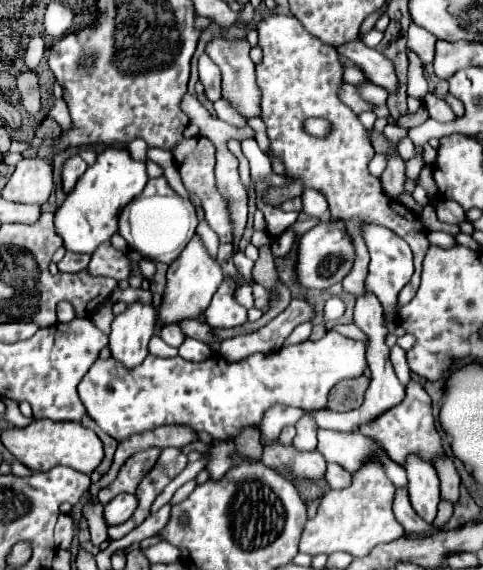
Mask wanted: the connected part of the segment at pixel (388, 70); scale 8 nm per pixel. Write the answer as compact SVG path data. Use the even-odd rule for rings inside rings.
M353 40L345 46L339 46L339 54L355 62L369 82L385 88L389 94L395 94L399 90L395 64L375 48L367 48L361 40Z

